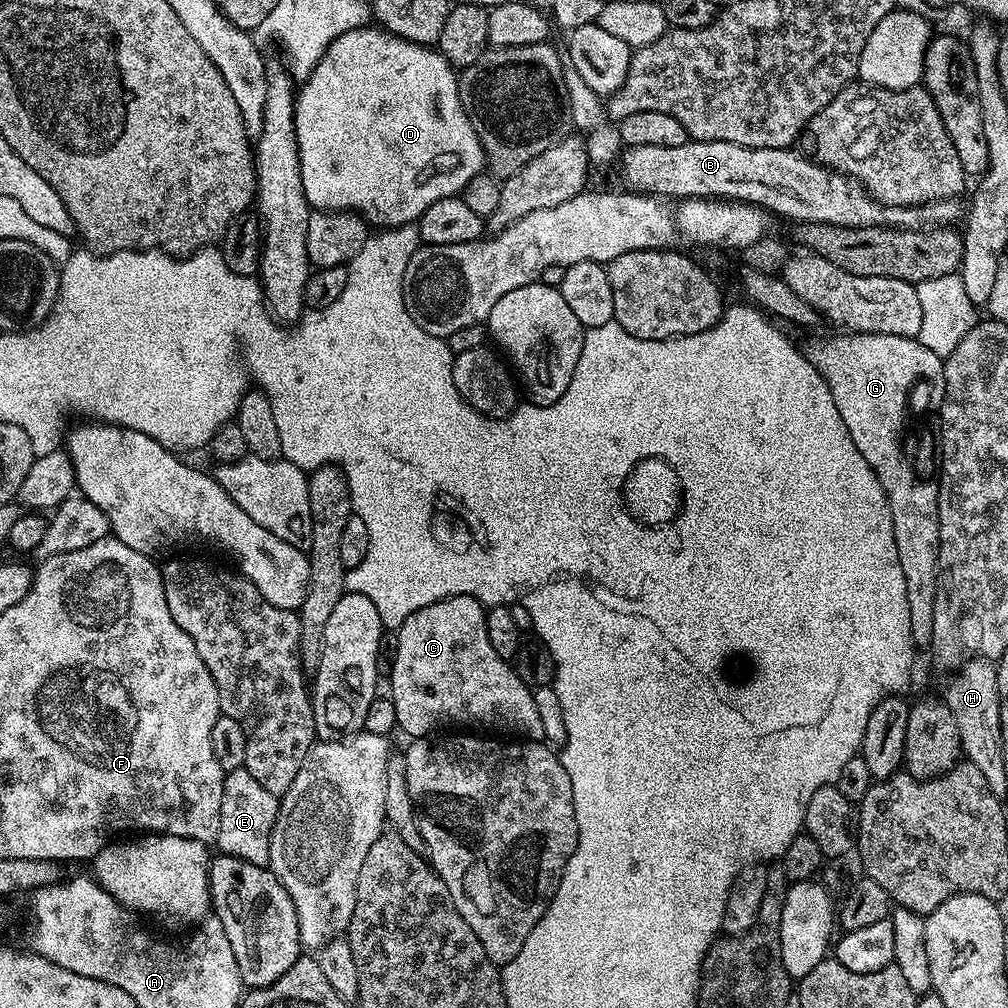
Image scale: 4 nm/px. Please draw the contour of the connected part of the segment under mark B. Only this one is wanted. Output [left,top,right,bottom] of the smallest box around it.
[623,139,962,230]

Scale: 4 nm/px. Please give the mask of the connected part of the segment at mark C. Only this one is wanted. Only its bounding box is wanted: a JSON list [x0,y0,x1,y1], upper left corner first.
[390,596,544,742]

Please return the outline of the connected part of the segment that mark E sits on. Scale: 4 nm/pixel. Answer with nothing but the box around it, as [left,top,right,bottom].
[215,768,280,865]

